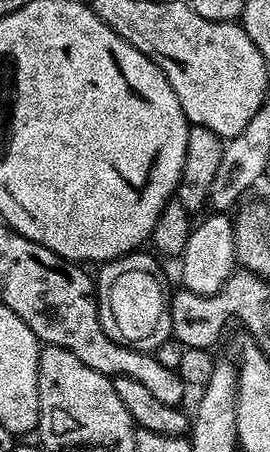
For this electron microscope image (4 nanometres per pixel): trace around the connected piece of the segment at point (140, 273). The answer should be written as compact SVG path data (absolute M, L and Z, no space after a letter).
M138 250L128 256L120 256L118 260L102 263L101 273L95 276L95 291L99 322L107 338L128 348L153 354L173 334L169 313L171 296L168 291L165 293L165 284L157 273L158 257L146 252Z

